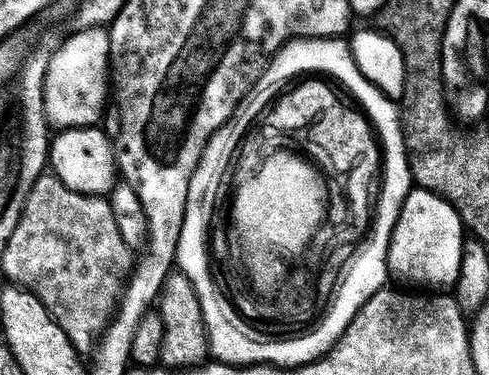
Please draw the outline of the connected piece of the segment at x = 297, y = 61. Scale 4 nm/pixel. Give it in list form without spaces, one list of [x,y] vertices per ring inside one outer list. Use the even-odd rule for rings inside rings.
[[[337,38],[299,39],[284,46],[269,63],[268,69],[264,71],[263,77],[254,88],[255,92],[243,107],[241,114],[244,115],[244,120],[254,120],[264,106],[276,100],[277,86],[280,81],[284,81],[284,78],[291,78],[292,74],[298,74],[300,70],[310,69],[332,70],[332,74],[340,74],[340,78],[344,78],[344,82],[348,82],[349,86],[352,86],[357,94],[360,94],[360,98],[364,98],[364,102],[368,102],[368,109],[372,110],[373,118],[380,122],[380,129],[394,136],[401,133],[402,112],[397,103],[395,106],[384,94],[385,91],[381,87],[362,76],[357,62],[353,58],[351,45],[345,39]]]

